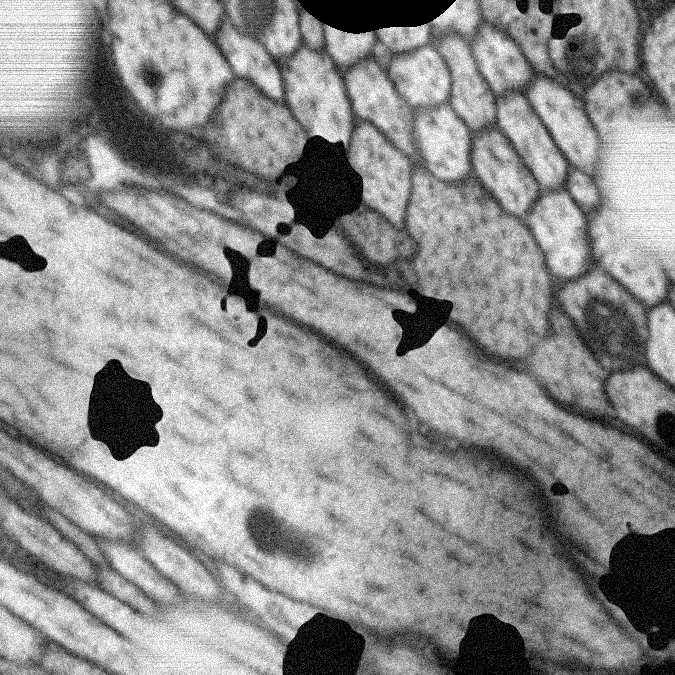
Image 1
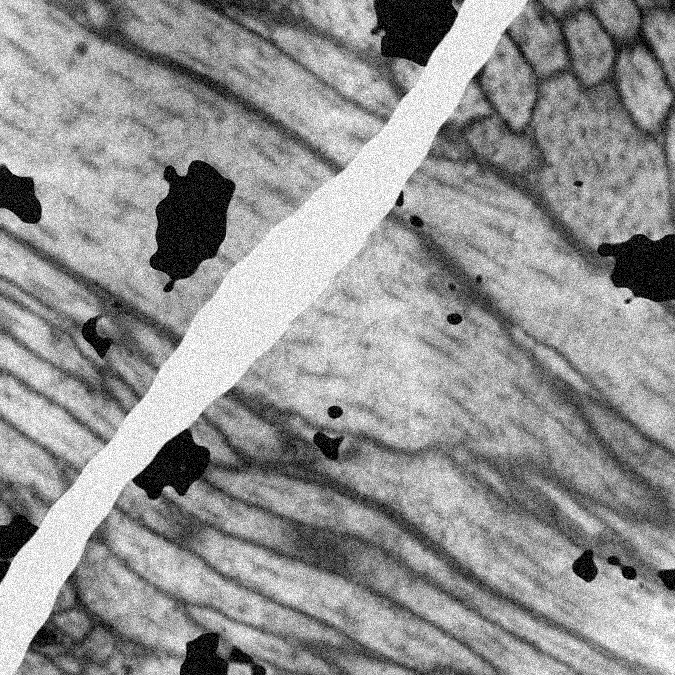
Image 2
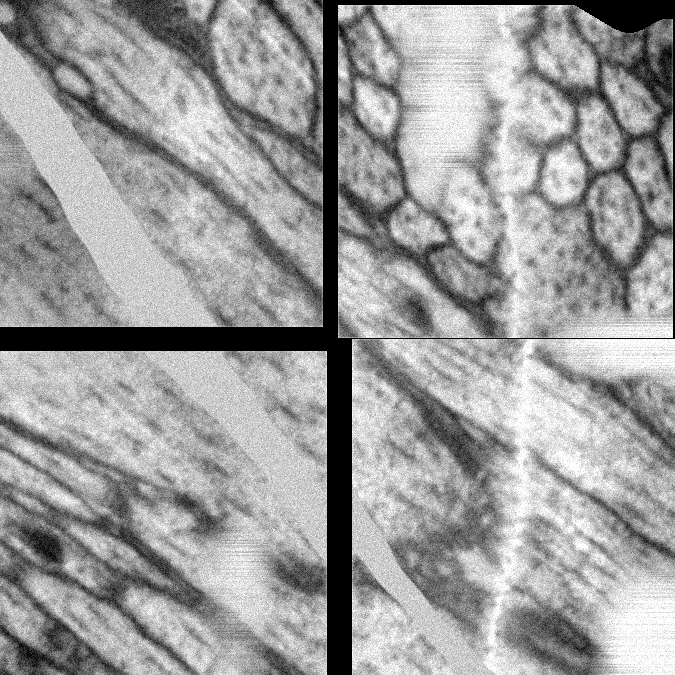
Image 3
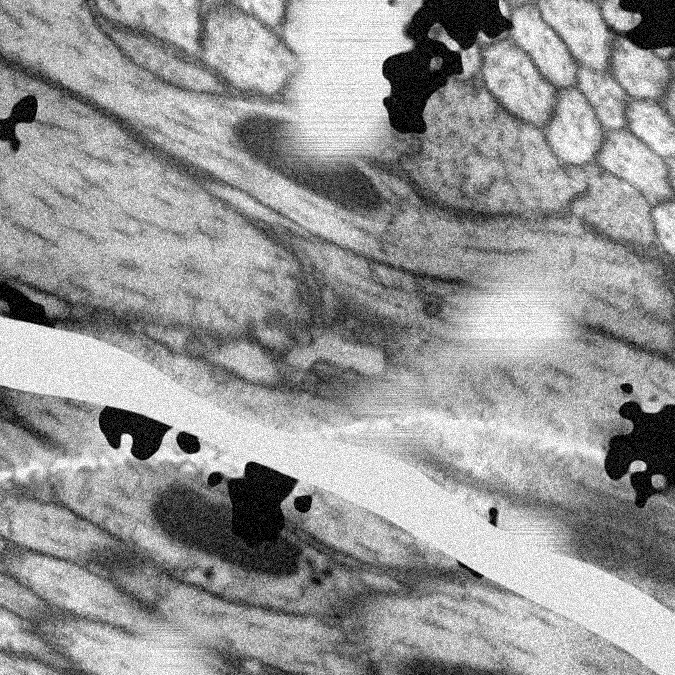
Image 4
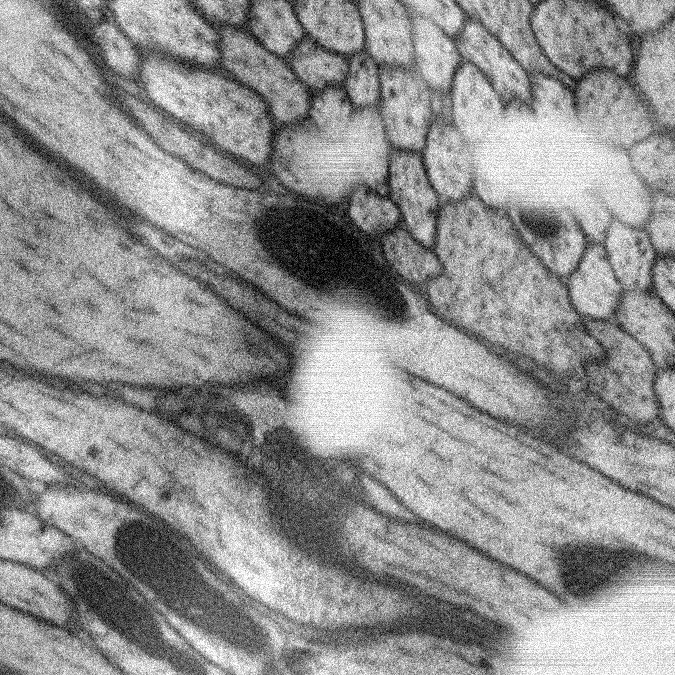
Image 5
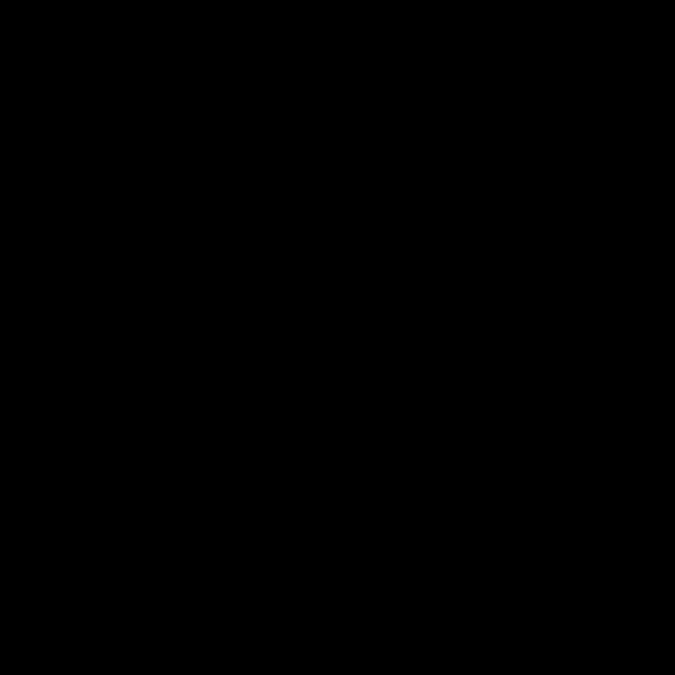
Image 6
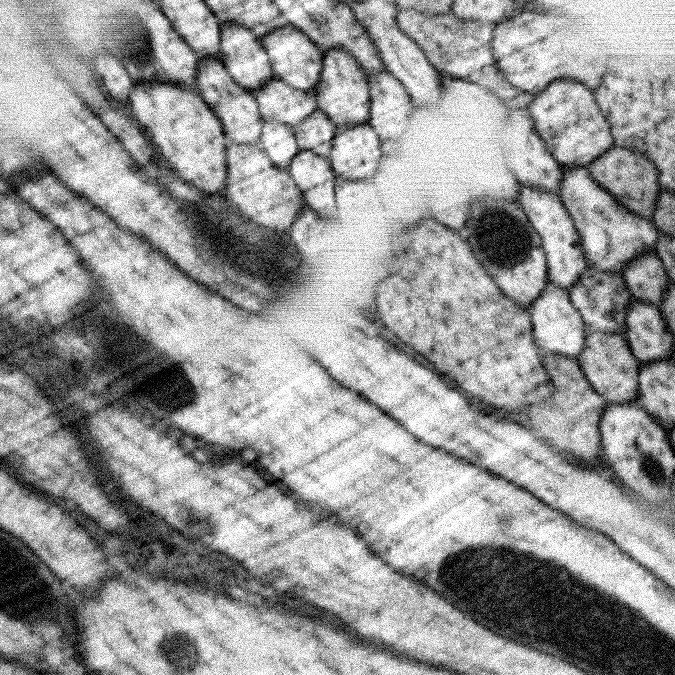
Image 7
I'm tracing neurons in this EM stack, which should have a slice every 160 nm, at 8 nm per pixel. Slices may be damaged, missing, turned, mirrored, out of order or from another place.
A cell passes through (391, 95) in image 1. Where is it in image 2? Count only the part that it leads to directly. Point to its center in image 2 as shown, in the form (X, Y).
(538, 33)

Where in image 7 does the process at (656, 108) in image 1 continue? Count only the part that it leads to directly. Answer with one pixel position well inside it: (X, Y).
(570, 122)

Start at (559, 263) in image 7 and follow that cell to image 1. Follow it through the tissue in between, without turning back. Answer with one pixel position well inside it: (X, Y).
(516, 118)

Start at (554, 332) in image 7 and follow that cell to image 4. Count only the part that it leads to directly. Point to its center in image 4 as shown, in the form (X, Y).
(575, 132)

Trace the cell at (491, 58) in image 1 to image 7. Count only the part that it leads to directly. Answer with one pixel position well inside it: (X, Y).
(533, 164)

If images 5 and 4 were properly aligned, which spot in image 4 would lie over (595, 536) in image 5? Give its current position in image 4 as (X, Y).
(583, 390)

